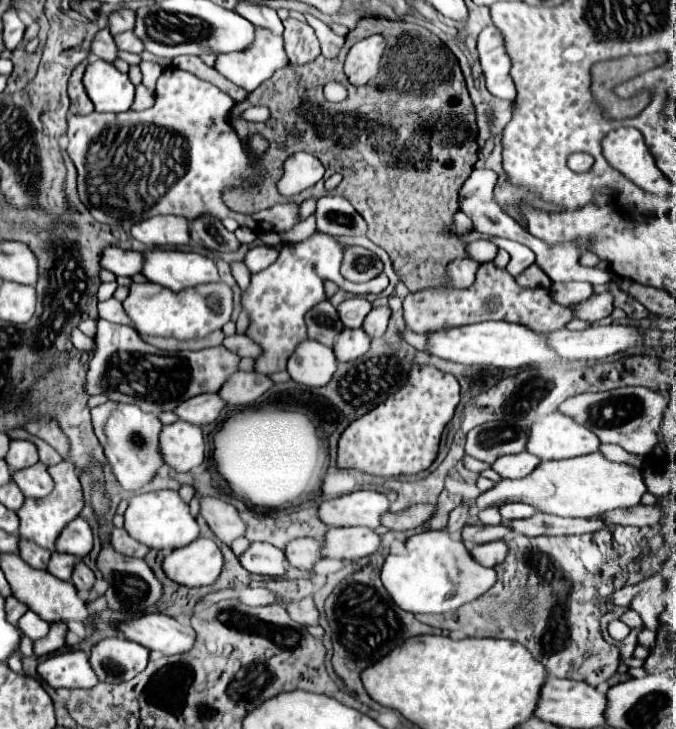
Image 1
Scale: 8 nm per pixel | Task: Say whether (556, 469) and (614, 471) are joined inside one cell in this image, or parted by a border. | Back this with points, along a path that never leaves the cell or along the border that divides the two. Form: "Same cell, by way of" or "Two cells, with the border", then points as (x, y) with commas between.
Same cell, by way of (588, 479)

